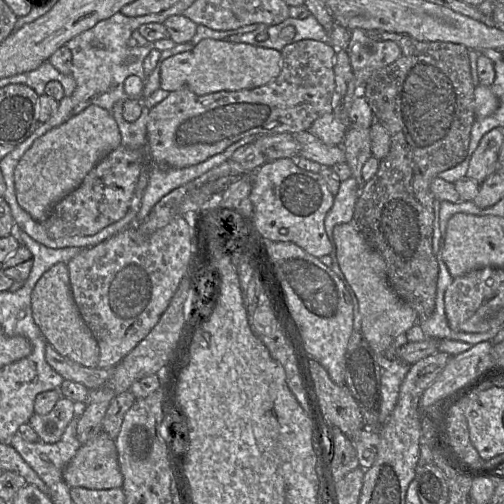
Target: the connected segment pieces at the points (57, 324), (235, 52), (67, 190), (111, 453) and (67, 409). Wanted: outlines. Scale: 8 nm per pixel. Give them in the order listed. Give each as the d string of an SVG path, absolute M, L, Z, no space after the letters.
M58 263L40 277L31 294L31 309L34 323L58 354L81 366L97 368L99 347L73 299L67 264Z
M203 39L193 49L175 54L161 63L160 89L168 93L187 88L198 96L254 89L273 81L281 71L281 51L244 43Z
M90 105L62 125L35 140L14 170L19 206L35 221L43 222L53 206L74 191L87 174L121 145L121 135L112 114Z
M102 431L82 445L64 468L63 479L70 488L122 488L115 441Z
M60 397L48 414L33 414L28 424L38 435L39 441L54 444L61 439L70 421L79 417L84 409L85 404L77 405L70 399Z

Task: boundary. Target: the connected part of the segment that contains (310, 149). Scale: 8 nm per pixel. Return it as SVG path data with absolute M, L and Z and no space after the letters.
M308 131L293 135L299 145L300 157L327 167L332 167L336 163L346 161L345 151L342 145L326 145Z

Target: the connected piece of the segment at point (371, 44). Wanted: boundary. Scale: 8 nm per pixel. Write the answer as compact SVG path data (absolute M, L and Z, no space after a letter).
M355 28L346 51L357 82L363 86L377 70L396 61L401 55L400 47L393 41L374 41L366 36L366 30Z

